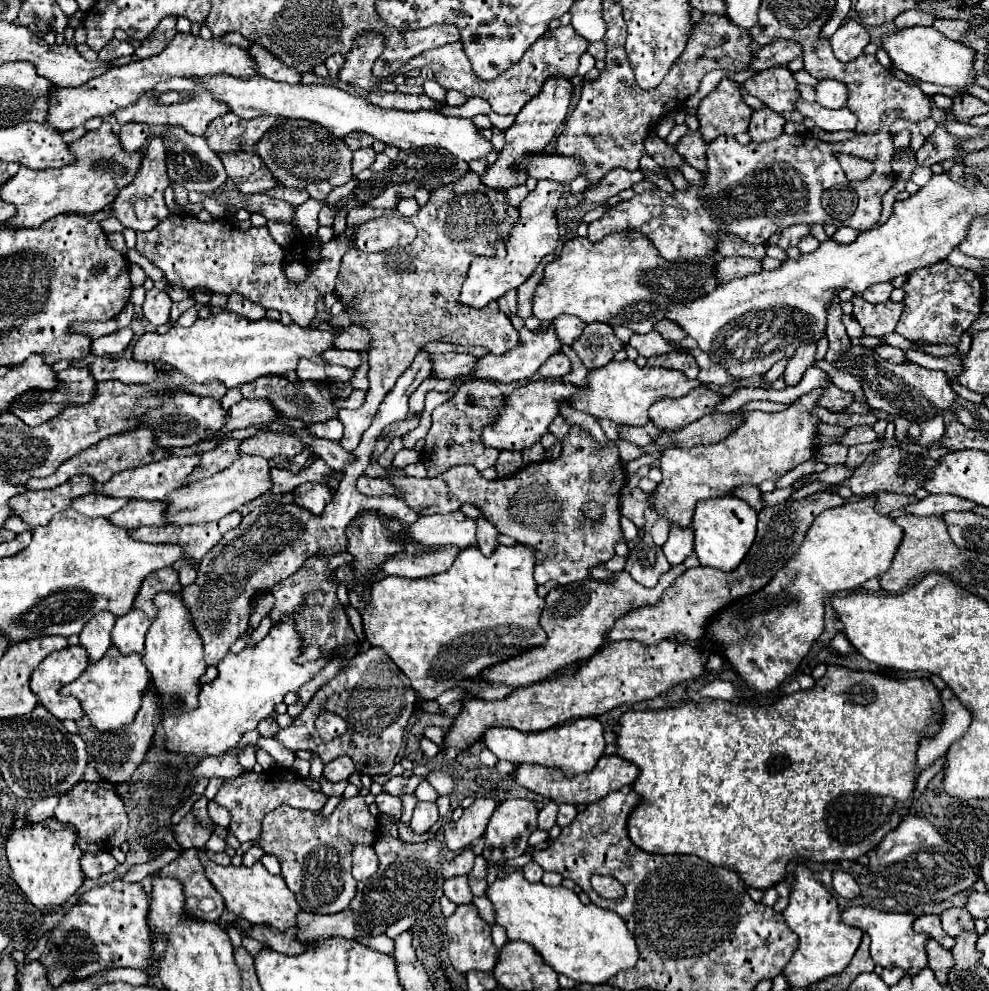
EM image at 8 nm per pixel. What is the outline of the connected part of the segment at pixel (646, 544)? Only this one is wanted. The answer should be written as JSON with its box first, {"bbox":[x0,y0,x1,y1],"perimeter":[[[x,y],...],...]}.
{"bbox":[623,534,669,588],"perimeter":[[[643,534],[643,538],[629,550],[627,564],[623,568],[635,582],[645,588],[653,588],[663,572],[669,570],[669,562],[661,546],[657,546],[651,534]]]}

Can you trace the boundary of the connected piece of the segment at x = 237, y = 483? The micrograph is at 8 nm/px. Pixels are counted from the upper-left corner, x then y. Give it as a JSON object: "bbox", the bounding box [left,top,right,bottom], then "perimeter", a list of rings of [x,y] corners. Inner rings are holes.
{"bbox":[165,456,271,526],"perimeter":[[[241,456],[233,466],[213,474],[211,478],[203,478],[199,482],[193,482],[193,484],[173,492],[173,496],[169,496],[169,500],[165,500],[165,504],[167,504],[165,520],[169,520],[169,524],[177,524],[177,526],[213,522],[213,520],[219,520],[227,514],[231,514],[239,506],[243,506],[255,498],[261,498],[263,494],[269,492],[269,486],[271,486],[271,478],[269,478],[267,460],[261,456]]]}

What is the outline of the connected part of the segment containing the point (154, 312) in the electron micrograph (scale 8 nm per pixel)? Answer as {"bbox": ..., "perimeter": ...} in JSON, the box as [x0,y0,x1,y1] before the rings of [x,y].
{"bbox":[143,288,171,324],"perimeter":[[[151,288],[147,290],[145,302],[143,302],[143,314],[151,324],[169,324],[169,308],[171,308],[171,298],[159,290],[159,288]]]}

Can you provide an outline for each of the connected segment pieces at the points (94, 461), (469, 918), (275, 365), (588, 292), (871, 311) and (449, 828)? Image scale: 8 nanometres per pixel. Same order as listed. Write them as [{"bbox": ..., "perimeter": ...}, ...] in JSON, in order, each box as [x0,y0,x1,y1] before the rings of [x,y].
[{"bbox":[25,428,169,490],"perimeter":[[[137,428],[137,430],[131,430],[131,432],[115,434],[115,436],[109,436],[109,438],[101,440],[99,444],[87,448],[85,452],[79,452],[77,456],[73,456],[73,460],[67,460],[65,464],[61,464],[61,468],[57,468],[57,472],[53,472],[53,476],[37,478],[37,480],[27,480],[25,488],[27,490],[55,488],[55,486],[63,484],[65,480],[69,480],[75,474],[87,474],[87,476],[93,476],[95,482],[107,482],[109,476],[115,476],[117,472],[139,468],[139,466],[145,466],[149,462],[153,462],[153,460],[155,462],[163,460],[167,456],[169,456],[169,452],[153,442],[153,430],[149,430],[149,428]]]},{"bbox":[447,904,499,974],"perimeter":[[[475,904],[457,906],[457,910],[447,918],[447,934],[449,934],[449,958],[457,972],[463,972],[463,974],[469,970],[491,972],[495,968],[499,948],[493,944],[491,924],[481,920]]]},{"bbox":[131,312,333,388],"perimeter":[[[221,312],[217,316],[199,318],[193,326],[173,326],[167,334],[147,332],[131,348],[137,362],[163,362],[173,370],[193,378],[195,382],[219,380],[227,388],[237,388],[259,376],[283,376],[287,370],[295,370],[301,356],[325,364],[319,354],[333,348],[333,334],[319,328],[301,328],[297,324],[281,324],[263,320],[247,320],[235,312]]]},{"bbox":[533,232,715,334],"perimeter":[[[637,232],[611,234],[595,244],[587,238],[571,238],[563,244],[561,254],[543,270],[543,278],[533,294],[533,316],[553,322],[563,314],[573,314],[583,322],[605,322],[647,334],[655,322],[665,318],[667,302],[691,302],[715,288],[715,258],[667,262]]]},{"bbox":[853,296,903,336],"perimeter":[[[855,296],[853,300],[853,316],[863,326],[865,334],[869,336],[885,336],[891,334],[899,322],[899,316],[903,312],[901,302],[885,302],[885,304],[869,304],[861,296]]]},{"bbox":[445,798,495,852],"perimeter":[[[477,798],[469,808],[465,808],[463,816],[457,822],[449,822],[445,826],[447,848],[453,852],[461,852],[469,848],[477,838],[481,838],[495,806],[495,798]]]}]

